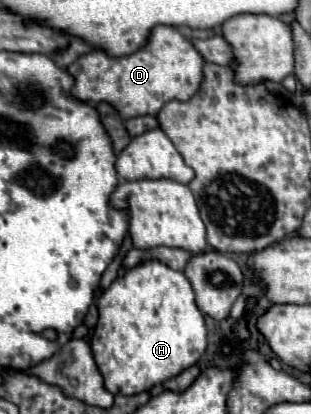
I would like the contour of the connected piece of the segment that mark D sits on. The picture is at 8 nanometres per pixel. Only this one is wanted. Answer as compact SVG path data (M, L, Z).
M157 25L149 31L149 39L139 51L123 57L109 57L95 49L71 63L67 73L75 79L71 89L75 99L85 103L105 101L117 109L121 119L131 119L137 115L157 115L167 101L187 101L193 97L201 83L201 67L203 59L185 35L175 27Z

